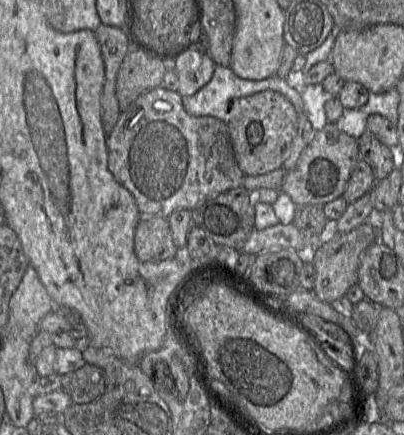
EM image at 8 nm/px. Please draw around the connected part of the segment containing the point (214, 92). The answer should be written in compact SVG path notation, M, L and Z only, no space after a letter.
M216 65L211 80L195 94L182 97L182 103L187 113L193 116L211 116L226 121L232 101L236 98L246 97L255 93L273 90L288 98L297 112L305 112L305 105L301 94L286 80L272 76L264 80L248 80L238 77L230 67Z

